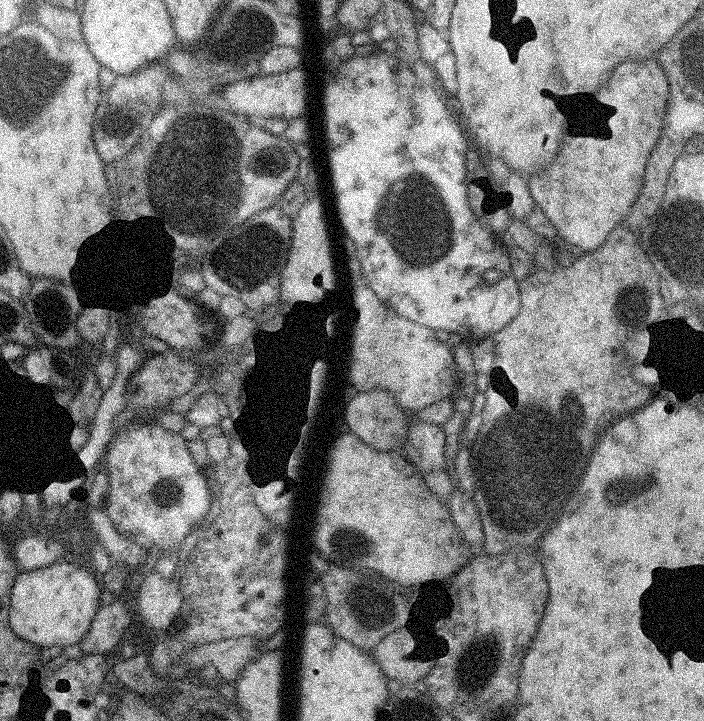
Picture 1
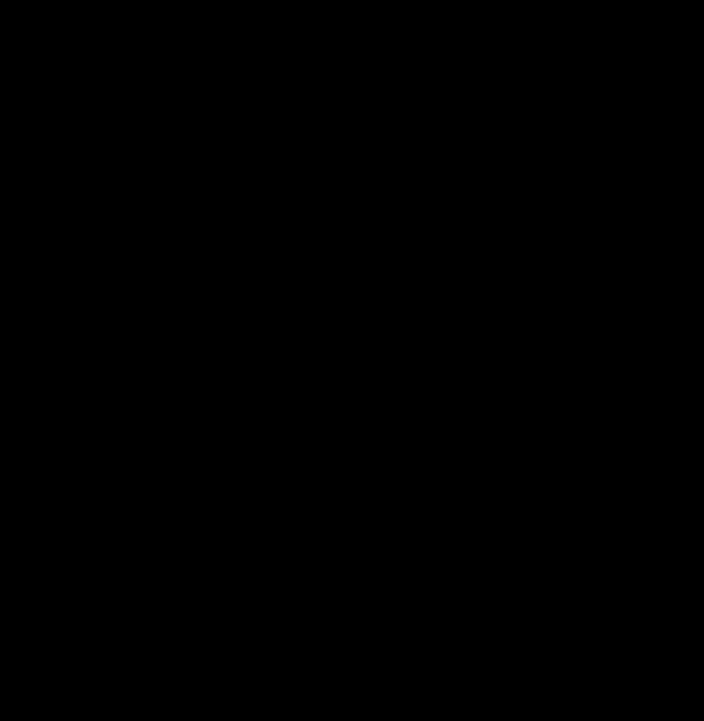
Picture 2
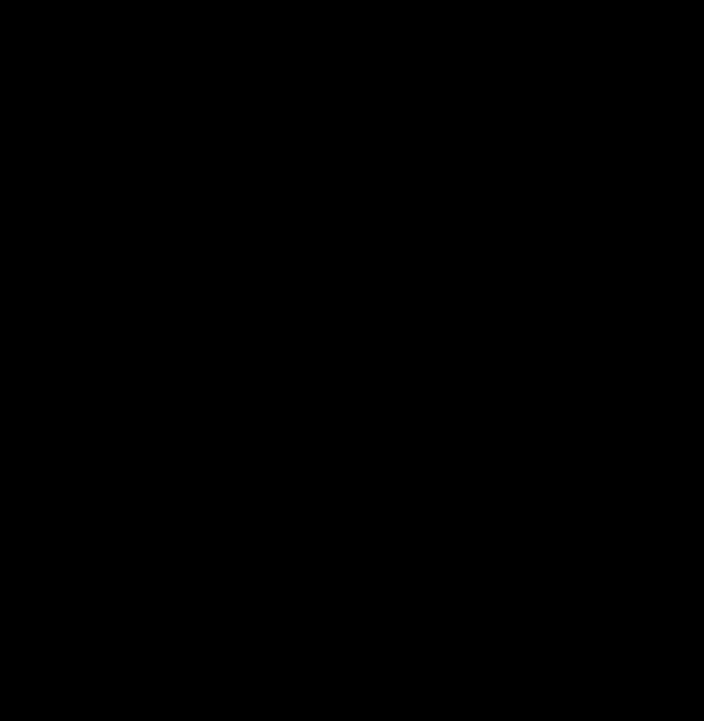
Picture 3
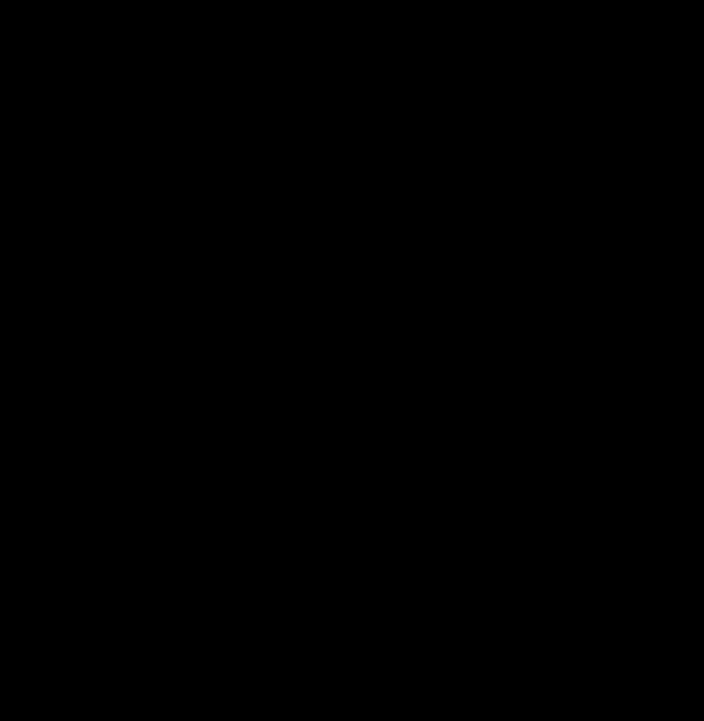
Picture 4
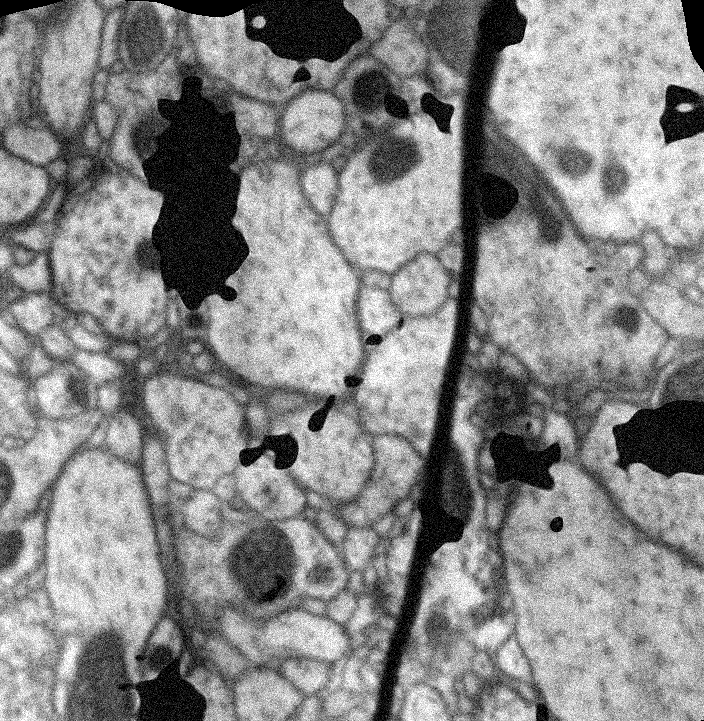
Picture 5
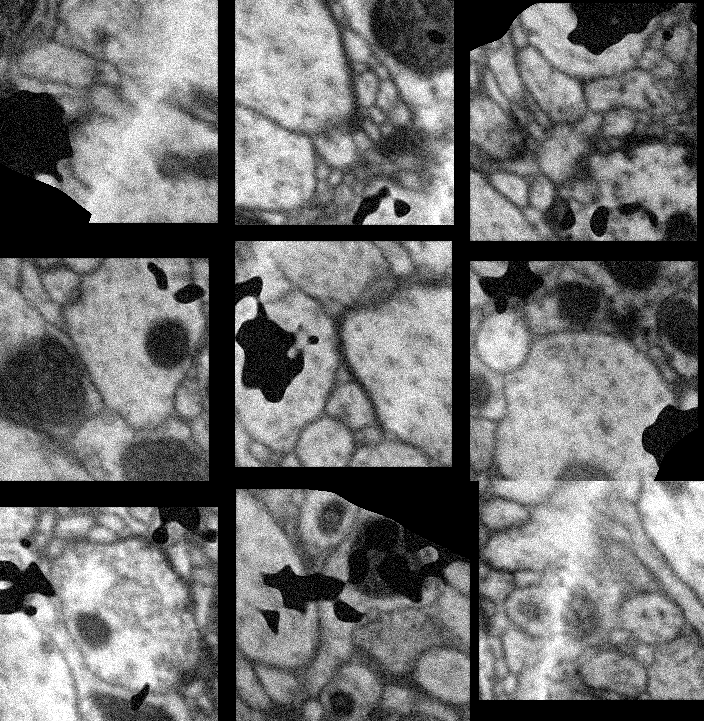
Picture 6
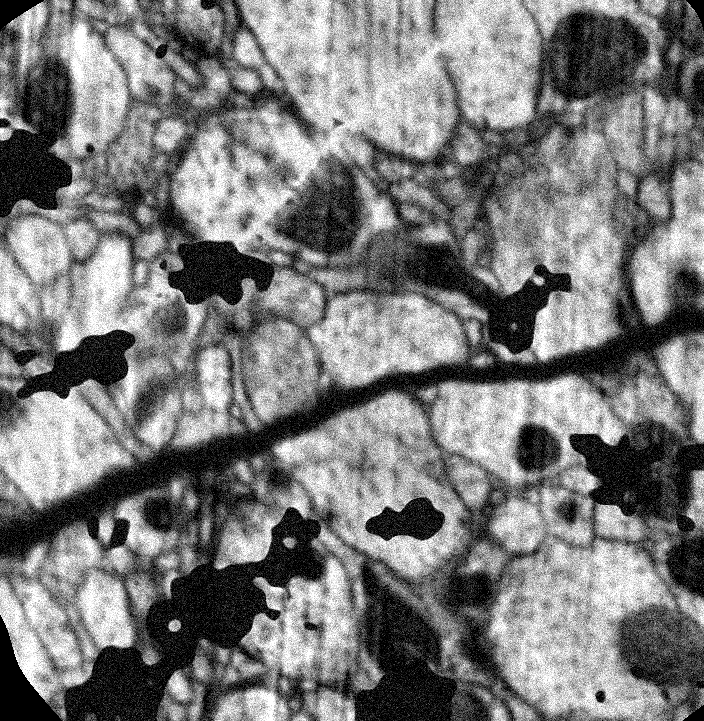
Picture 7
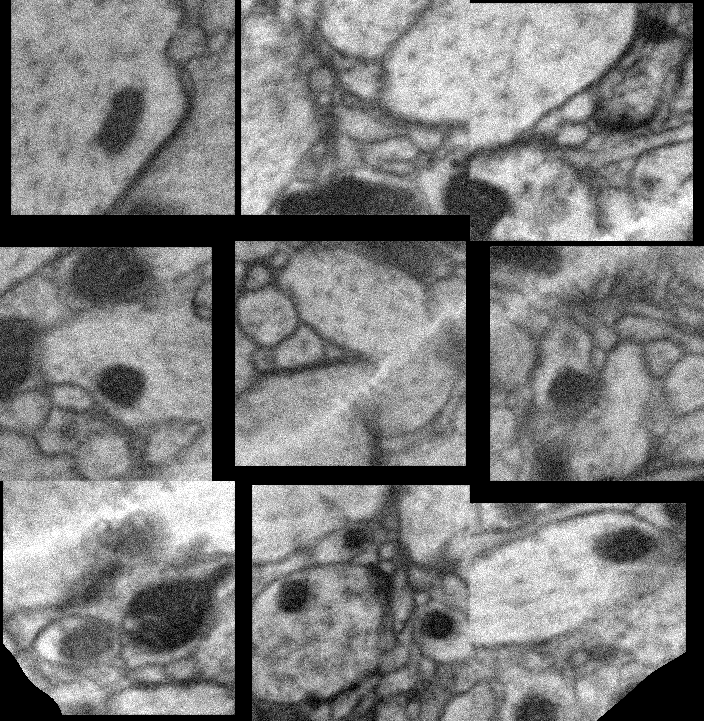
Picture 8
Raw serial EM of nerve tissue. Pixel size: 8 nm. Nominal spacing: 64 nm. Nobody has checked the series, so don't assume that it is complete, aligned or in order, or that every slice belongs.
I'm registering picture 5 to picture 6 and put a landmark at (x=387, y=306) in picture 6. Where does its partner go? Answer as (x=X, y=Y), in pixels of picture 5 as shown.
(x=295, y=377)

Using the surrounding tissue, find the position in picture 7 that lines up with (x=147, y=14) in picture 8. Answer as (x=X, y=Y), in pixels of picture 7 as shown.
(x=703, y=186)

